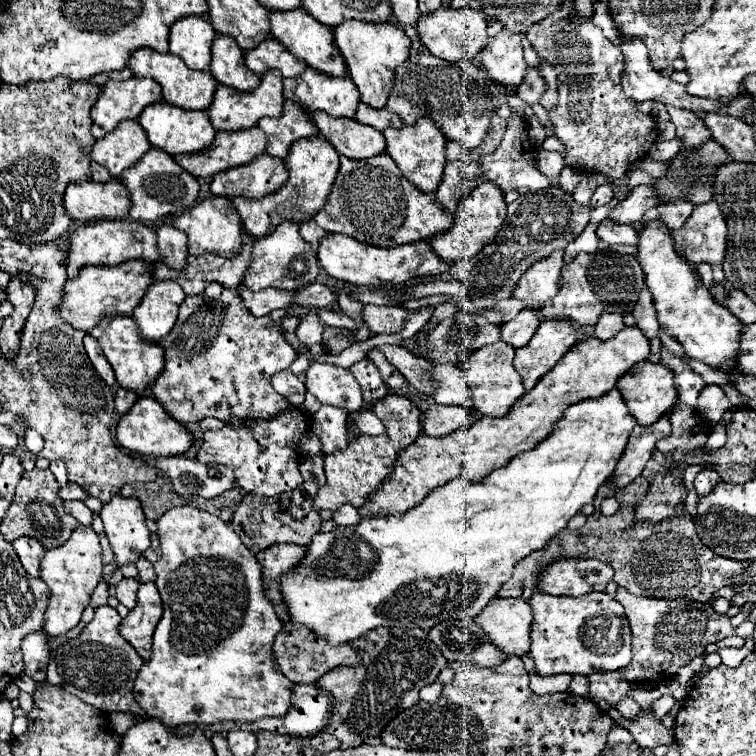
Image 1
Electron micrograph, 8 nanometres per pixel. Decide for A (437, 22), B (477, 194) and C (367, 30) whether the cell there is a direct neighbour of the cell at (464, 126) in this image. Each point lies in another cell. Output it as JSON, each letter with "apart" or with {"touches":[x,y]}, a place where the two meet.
{"A":{"touches":[435,55]},"B":"apart","C":{"touches":[400,65]}}

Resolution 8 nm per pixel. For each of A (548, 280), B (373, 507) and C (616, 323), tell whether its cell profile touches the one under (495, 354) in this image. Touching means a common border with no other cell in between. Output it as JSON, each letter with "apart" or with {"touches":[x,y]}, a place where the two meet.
{"A":"apart","B":{"touches":[509,410]},"C":"apart"}

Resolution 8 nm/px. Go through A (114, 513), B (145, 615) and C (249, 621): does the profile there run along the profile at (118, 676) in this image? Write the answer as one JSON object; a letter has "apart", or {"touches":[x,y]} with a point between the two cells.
{"A":"apart","B":{"touches":[129,642]},"C":{"touches":[133,692]}}

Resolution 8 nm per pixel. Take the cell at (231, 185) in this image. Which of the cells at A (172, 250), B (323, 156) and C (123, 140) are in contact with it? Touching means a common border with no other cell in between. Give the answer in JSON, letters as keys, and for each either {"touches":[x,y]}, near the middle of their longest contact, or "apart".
{"A":"apart","B":{"touches":[273,192]},"C":"apart"}

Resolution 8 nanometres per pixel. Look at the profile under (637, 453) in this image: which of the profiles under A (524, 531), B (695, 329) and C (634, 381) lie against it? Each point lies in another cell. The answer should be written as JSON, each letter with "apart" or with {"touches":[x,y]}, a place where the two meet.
{"A":{"touches":[622,453]},"B":"apart","C":{"touches":[654,422]}}

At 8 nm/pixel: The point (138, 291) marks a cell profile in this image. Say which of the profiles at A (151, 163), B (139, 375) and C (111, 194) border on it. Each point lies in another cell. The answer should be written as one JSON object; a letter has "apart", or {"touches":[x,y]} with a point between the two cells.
{"A":"apart","B":{"touches":[109,315]},"C":"apart"}

